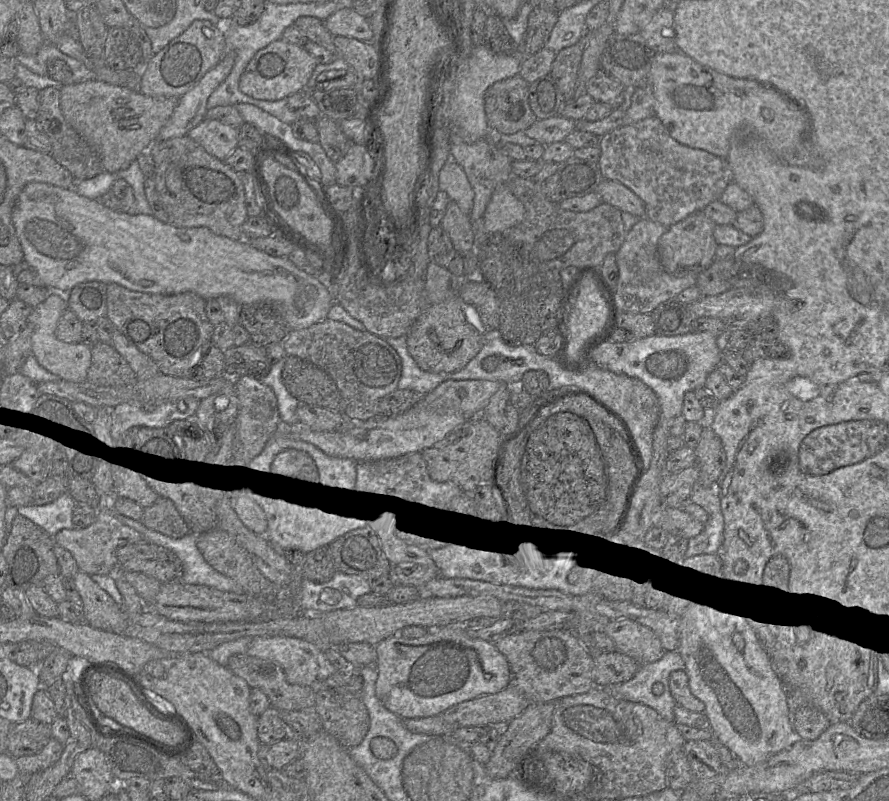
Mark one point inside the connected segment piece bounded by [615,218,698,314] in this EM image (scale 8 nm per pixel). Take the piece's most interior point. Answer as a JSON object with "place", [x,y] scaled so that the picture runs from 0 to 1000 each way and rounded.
{"place":[723,355]}

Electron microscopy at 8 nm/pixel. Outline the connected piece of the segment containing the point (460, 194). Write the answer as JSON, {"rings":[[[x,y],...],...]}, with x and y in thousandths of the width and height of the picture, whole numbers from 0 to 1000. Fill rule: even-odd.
{"rings":[[[505,200],[496,210],[494,236],[502,240],[506,250],[513,252],[522,267],[529,270],[533,238],[522,212],[512,201]]]}

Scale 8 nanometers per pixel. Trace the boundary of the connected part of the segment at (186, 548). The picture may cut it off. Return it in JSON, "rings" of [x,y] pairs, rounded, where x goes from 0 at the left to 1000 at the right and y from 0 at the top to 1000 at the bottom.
{"rings":[[[126,625],[123,635],[136,653],[156,664],[163,677],[182,682],[199,694],[205,704],[205,718],[199,725],[207,729],[229,730],[252,739],[276,742],[268,727],[246,715],[231,700],[220,680],[222,667],[213,665],[205,672],[195,673],[166,660],[157,650],[130,640],[126,635]]]}

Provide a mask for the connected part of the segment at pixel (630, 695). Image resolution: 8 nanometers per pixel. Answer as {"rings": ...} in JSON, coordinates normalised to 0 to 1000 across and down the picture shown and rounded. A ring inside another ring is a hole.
{"rings":[[[748,813],[740,825],[722,829],[709,849],[679,860],[686,860],[696,873],[735,884],[748,899],[758,901],[760,875],[753,859],[753,844],[762,836],[771,838],[765,815]]]}

